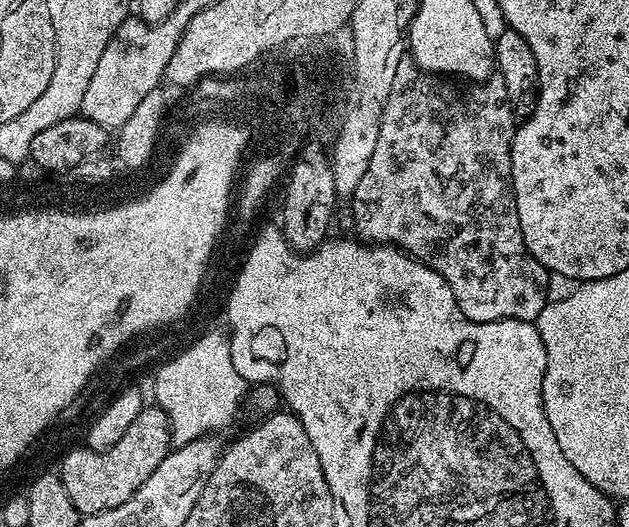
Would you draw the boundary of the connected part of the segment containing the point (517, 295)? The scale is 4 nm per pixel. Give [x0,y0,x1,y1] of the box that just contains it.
[349,57,549,323]

